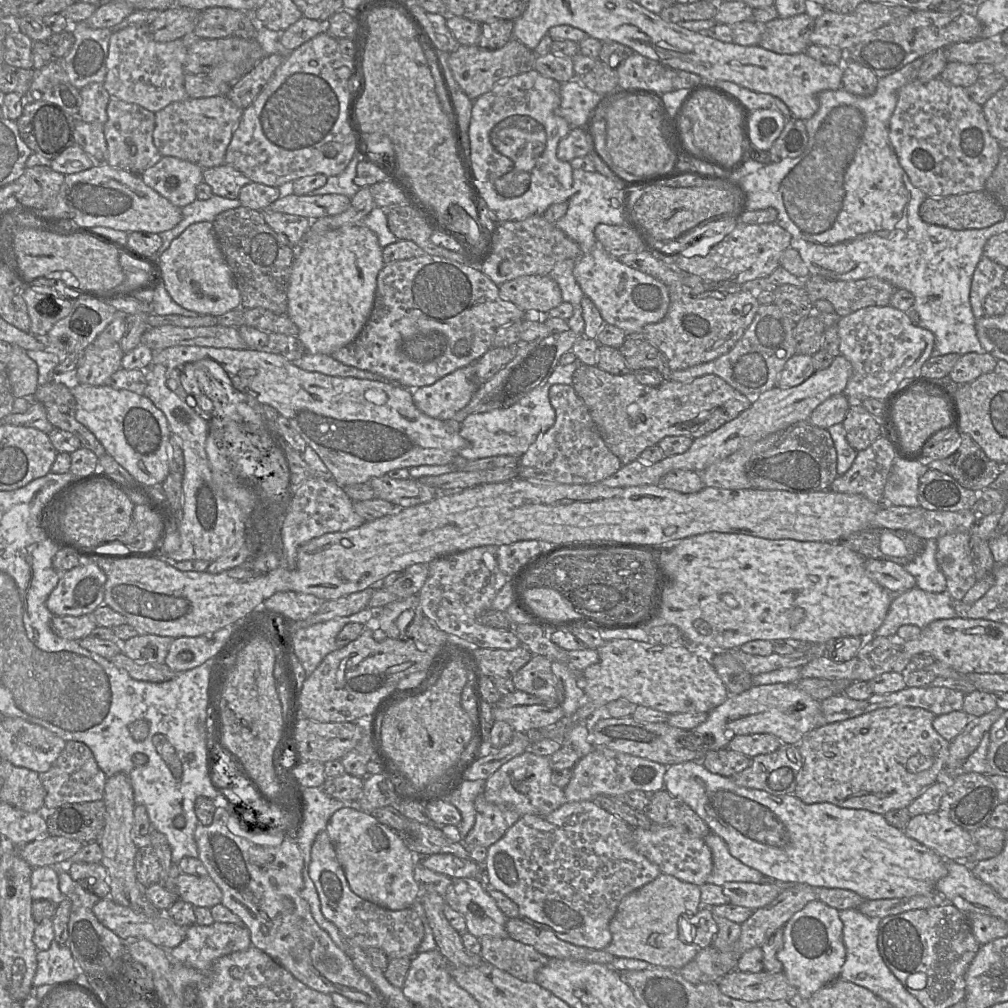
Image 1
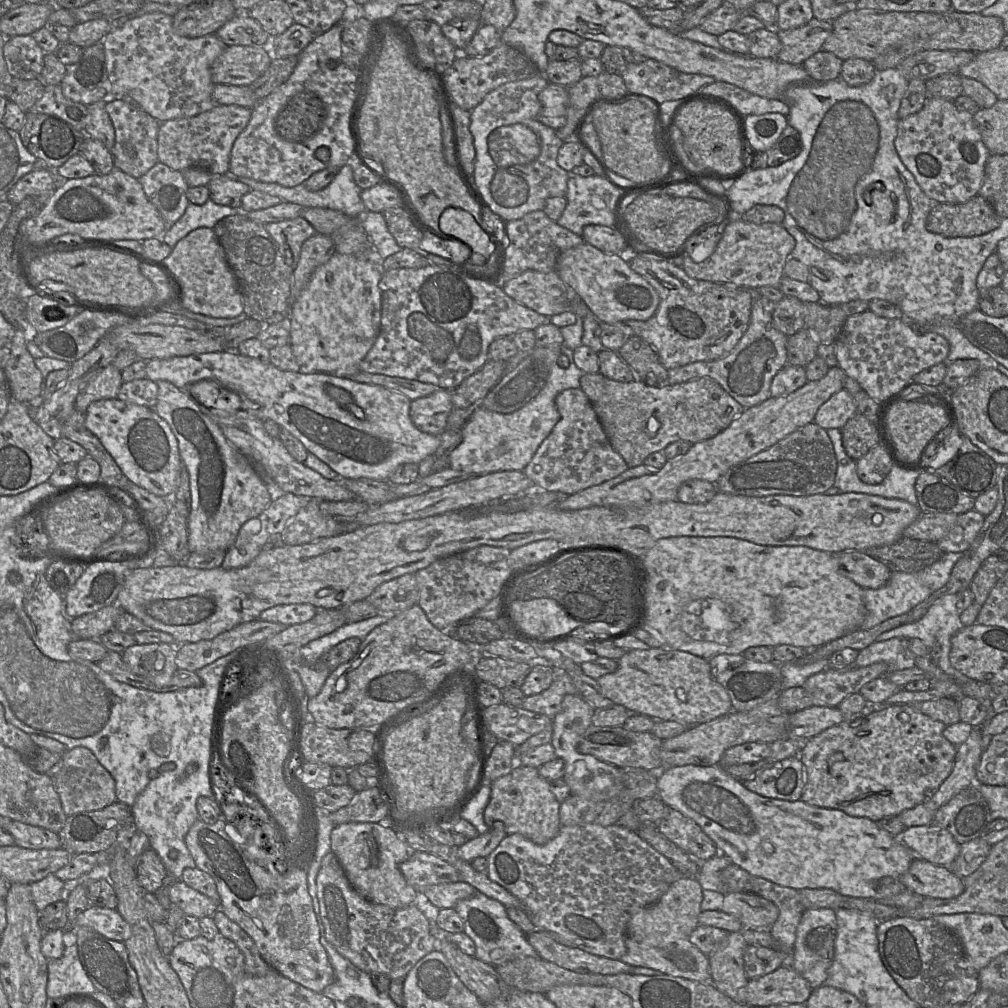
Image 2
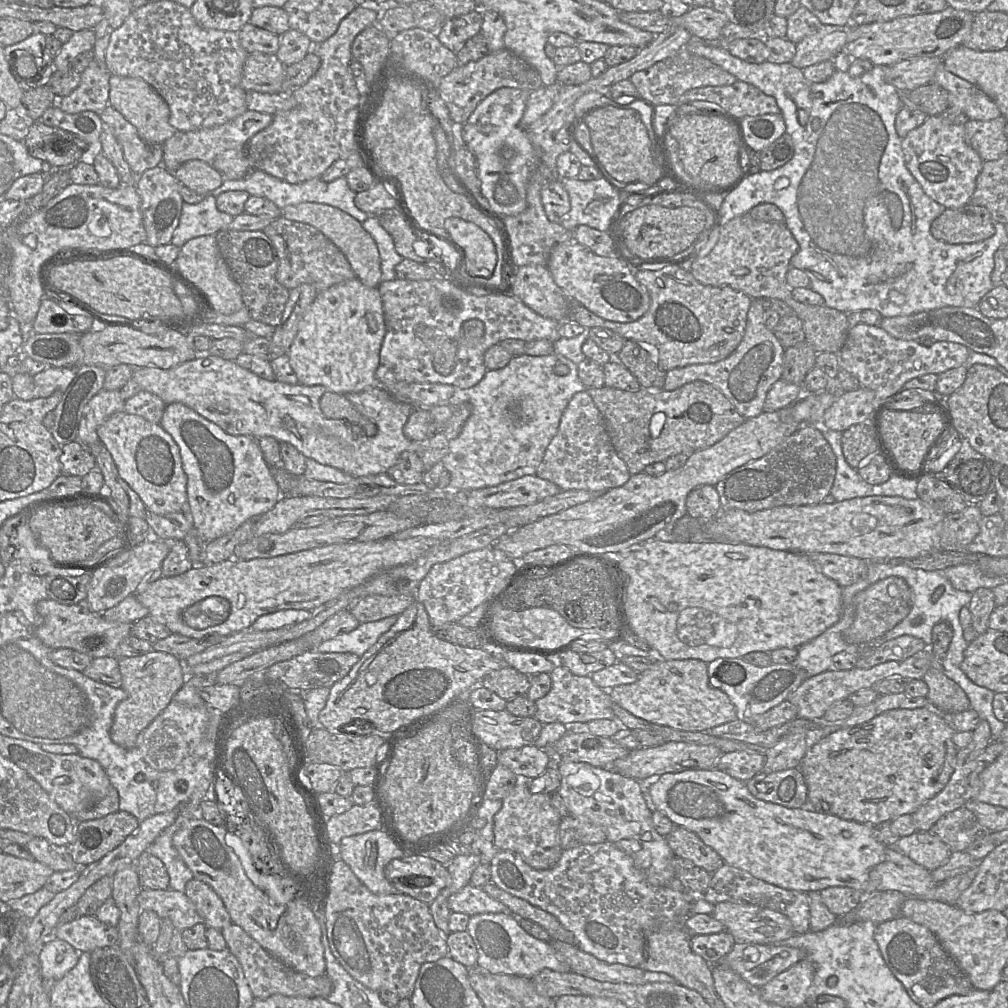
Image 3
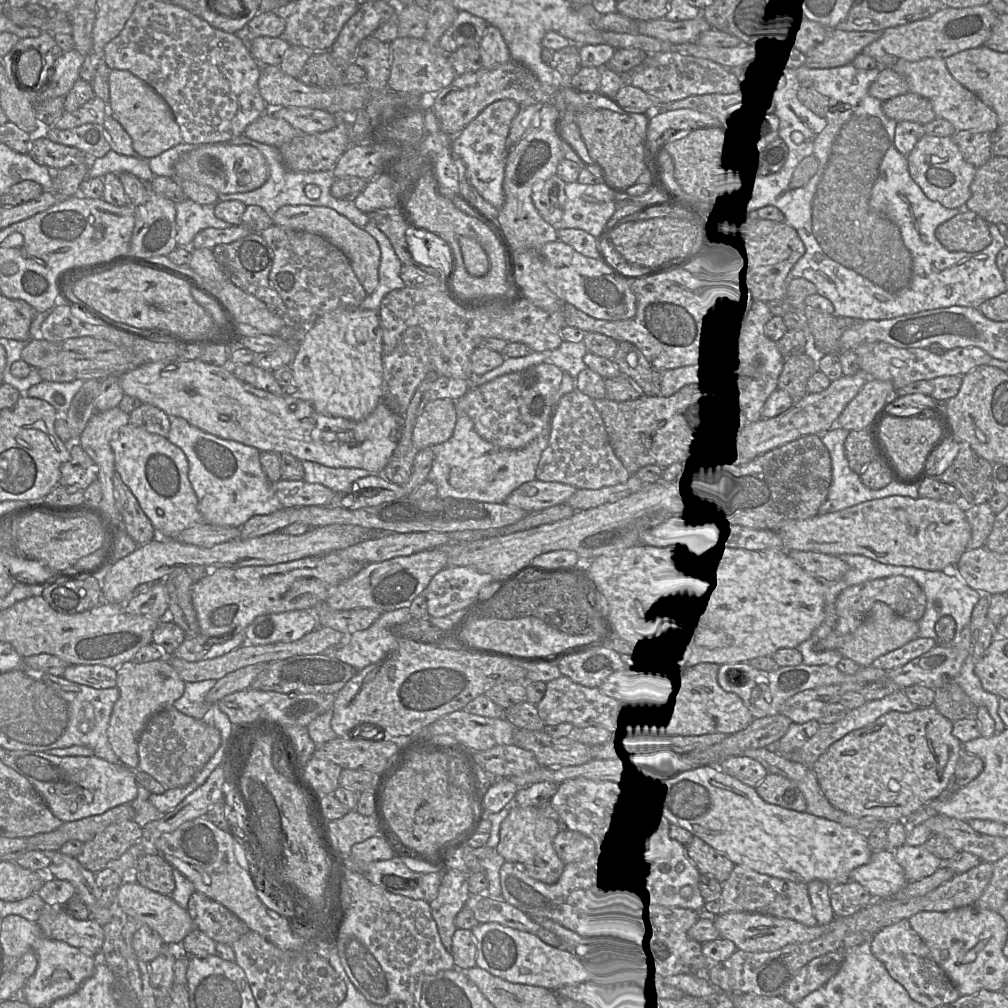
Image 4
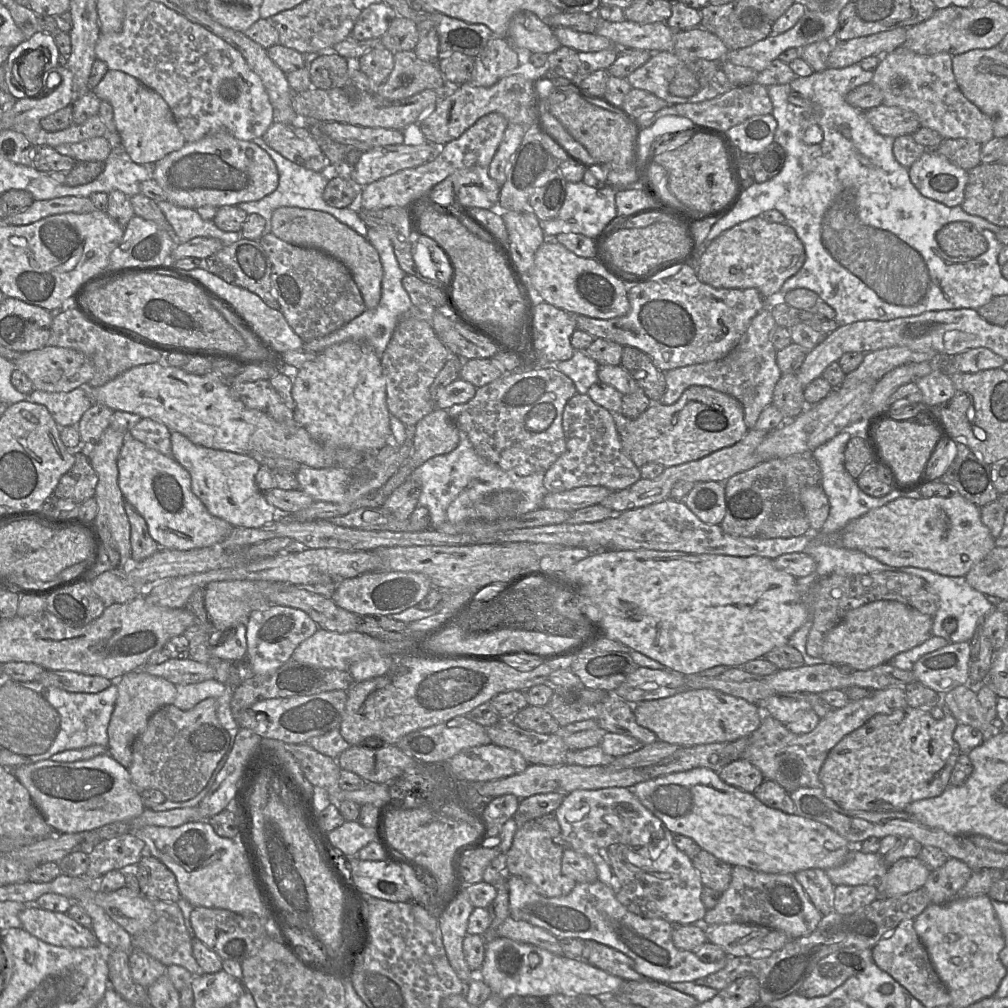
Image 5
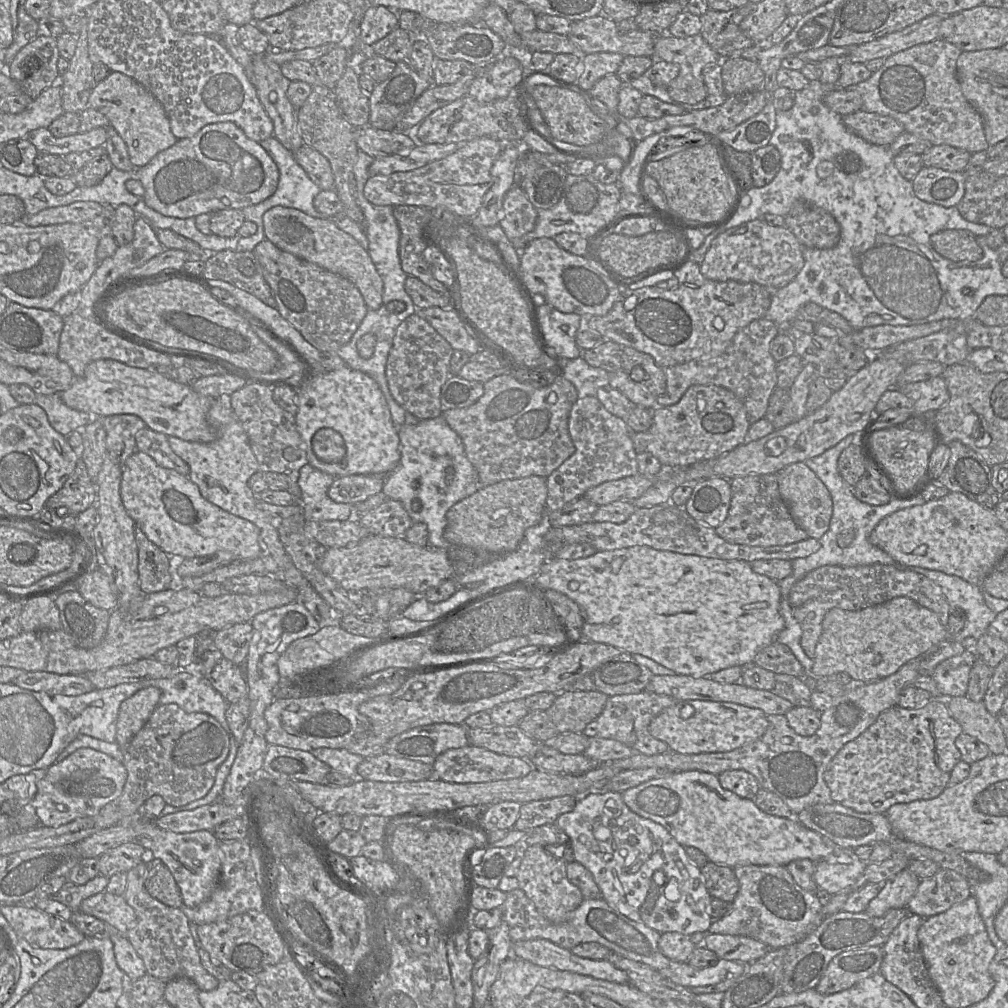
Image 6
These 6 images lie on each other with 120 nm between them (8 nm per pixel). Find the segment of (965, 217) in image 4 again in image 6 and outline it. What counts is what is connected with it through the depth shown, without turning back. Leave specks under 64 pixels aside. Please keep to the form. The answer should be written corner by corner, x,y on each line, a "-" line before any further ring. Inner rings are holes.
967,229
941,230
930,237
934,250
952,261
976,261
982,256
977,235

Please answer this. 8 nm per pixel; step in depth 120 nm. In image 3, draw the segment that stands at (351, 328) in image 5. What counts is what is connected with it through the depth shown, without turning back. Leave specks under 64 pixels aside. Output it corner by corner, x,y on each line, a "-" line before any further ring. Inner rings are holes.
370,215
362,226
377,244
381,262
381,281
396,279
395,267
404,258
396,251
392,236
382,227
375,215

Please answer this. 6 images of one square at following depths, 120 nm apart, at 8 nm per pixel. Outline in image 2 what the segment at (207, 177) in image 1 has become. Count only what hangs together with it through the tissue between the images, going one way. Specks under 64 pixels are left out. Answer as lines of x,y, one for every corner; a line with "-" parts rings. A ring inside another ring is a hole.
229,172
227,174
213,175
207,185
210,191
210,199
216,204
239,208
242,196
248,193
251,188
229,175

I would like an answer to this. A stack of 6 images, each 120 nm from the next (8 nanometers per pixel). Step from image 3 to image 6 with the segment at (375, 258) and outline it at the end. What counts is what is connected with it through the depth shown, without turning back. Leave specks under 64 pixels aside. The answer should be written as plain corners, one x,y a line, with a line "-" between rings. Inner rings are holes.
274,206
263,215
263,223
266,238
278,248
349,279
360,291
368,310
381,307
383,281
369,252
341,230
336,221
313,217
295,208

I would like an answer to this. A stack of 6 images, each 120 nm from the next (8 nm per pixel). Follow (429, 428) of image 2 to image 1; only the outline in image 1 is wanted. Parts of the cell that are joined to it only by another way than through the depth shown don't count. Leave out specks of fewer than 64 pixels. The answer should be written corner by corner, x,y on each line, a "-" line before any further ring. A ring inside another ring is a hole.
475,364
459,368
436,383
412,391
415,406
425,415
452,420
478,389

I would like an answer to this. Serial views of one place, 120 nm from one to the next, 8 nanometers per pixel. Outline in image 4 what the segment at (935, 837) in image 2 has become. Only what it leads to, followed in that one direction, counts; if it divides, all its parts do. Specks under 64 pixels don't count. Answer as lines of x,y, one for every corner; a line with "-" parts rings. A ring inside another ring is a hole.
904,844
892,851
896,861
903,868
908,883
932,875
944,864
924,844
920,846

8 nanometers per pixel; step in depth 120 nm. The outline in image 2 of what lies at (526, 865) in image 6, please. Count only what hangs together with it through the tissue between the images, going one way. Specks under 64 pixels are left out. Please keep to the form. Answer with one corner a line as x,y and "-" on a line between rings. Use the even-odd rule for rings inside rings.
516,764
511,772
491,783
491,795
484,810
488,827
495,821
504,824
508,834
519,833
532,842
543,845
559,832
560,803
550,790
550,783
540,776
538,768

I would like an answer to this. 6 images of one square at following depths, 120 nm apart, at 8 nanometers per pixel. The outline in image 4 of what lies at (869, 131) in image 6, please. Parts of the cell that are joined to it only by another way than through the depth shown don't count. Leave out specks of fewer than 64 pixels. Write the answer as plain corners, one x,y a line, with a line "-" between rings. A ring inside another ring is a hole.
906,93
884,101
882,109
887,117
896,122
911,121
926,125
937,118
931,102
915,93

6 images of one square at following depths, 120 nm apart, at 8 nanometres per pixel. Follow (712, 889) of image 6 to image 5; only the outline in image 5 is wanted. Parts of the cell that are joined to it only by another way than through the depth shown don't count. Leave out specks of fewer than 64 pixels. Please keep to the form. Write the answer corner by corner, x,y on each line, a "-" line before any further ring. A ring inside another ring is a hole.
701,849
691,860
699,872
704,886
721,894
728,888
732,878
733,866
716,858
704,849

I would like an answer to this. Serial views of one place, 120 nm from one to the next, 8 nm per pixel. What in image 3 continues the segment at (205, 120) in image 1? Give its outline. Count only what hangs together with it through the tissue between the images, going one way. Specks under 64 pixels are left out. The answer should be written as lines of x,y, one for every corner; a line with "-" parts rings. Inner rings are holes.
246,110
231,121
211,127
192,131
176,131
163,144
162,167
174,173
182,164
190,160
200,160
211,164
220,153
236,148
245,148
248,141
259,131
268,127
273,115
253,110

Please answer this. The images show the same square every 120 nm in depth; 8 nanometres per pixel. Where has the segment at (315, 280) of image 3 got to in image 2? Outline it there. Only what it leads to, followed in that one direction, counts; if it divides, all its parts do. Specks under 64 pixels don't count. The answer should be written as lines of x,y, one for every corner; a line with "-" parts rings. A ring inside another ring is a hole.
301,216
267,223
265,229
278,244
286,263
294,268
299,260
302,244
317,233
311,223

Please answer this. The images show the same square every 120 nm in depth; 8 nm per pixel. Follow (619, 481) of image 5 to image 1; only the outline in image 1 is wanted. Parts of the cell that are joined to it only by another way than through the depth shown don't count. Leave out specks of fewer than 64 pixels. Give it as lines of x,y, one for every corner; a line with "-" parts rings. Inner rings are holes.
571,385
551,386
549,401
555,411
555,422
519,458
519,478
561,484
597,484
622,467
621,461
605,445
587,406

